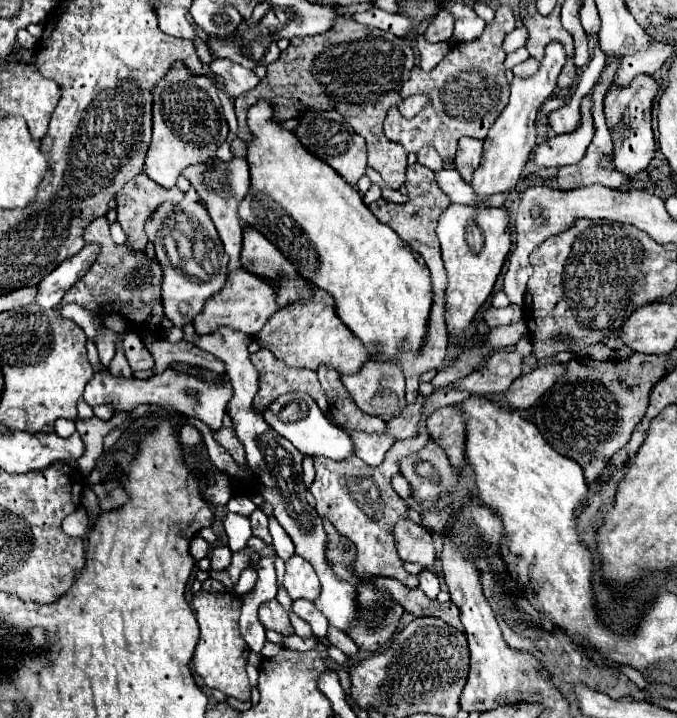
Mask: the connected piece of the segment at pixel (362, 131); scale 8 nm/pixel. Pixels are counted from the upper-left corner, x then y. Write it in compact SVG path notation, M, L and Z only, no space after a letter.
M336 19L334 27L330 27L330 31L326 31L322 35L292 39L290 47L286 51L282 51L280 57L266 67L268 73L260 81L260 85L236 99L234 107L236 107L236 117L238 117L238 137L242 141L248 141L250 131L248 131L248 125L246 125L246 111L258 99L266 99L266 101L274 103L274 117L278 121L296 119L308 109L316 109L316 111L336 109L340 115L344 115L344 119L352 125L352 129L366 139L366 143L368 143L368 165L382 175L382 179L388 183L388 187L400 189L404 185L406 165L408 165L406 149L400 143L386 139L386 135L382 131L382 123L384 123L388 109L392 105L400 105L400 101L402 101L400 89L402 89L402 83L410 77L412 67L414 67L414 49L410 47L410 43L404 37L396 37L388 31L360 25L352 19Z

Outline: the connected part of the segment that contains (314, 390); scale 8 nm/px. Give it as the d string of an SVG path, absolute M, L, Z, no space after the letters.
M260 349L252 355L252 363L260 373L260 391L254 399L258 411L264 411L278 395L302 389L312 395L320 409L328 409L326 395L318 383L316 371L286 367L280 359L276 359L268 349Z

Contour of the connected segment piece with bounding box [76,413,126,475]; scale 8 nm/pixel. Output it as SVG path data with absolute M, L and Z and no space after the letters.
M120 413L116 415L114 419L110 421L100 421L98 417L90 417L90 419L76 419L76 429L86 445L86 453L82 459L78 459L78 467L84 475L90 475L90 471L94 469L94 463L96 459L100 457L102 453L102 441L104 437L118 425L122 425L126 419L126 413Z

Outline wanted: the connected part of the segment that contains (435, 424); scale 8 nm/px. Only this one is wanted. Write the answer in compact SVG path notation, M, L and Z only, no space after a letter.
M442 407L434 411L428 421L426 429L430 439L438 443L446 451L446 457L450 463L454 463L454 471L462 475L466 461L464 461L464 439L466 439L466 429L462 423L462 413L456 407Z

